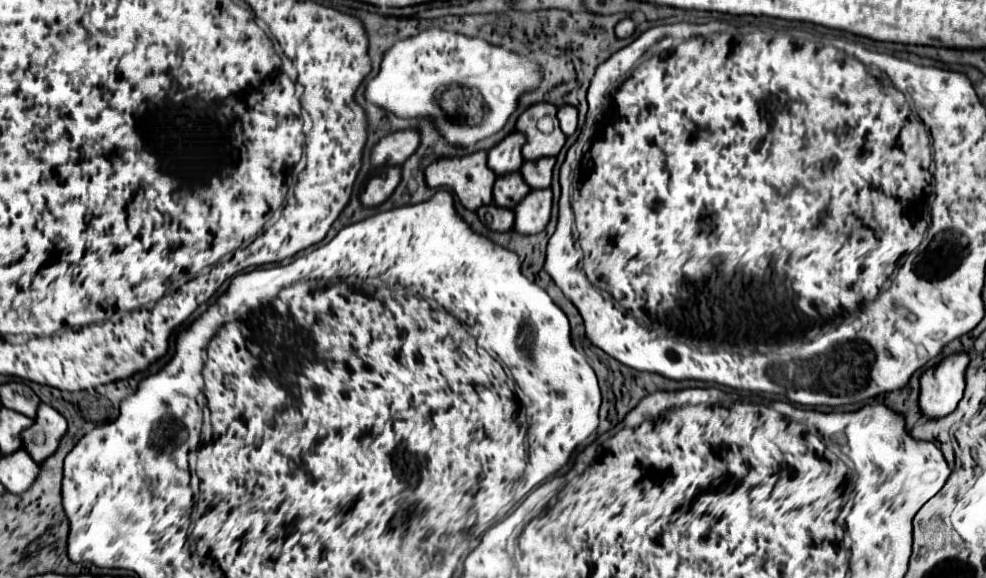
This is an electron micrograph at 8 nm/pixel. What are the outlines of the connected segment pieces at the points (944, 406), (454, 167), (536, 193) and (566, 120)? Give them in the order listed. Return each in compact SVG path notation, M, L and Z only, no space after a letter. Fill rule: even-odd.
M952 354L938 366L926 370L920 378L920 408L928 420L938 420L952 414L964 396L964 370L968 354Z
M474 152L474 154L462 156L462 158L440 158L426 168L426 184L430 188L440 188L440 184L442 184L444 188L448 188L456 194L456 198L460 200L460 204L466 210L472 210L472 212L494 202L494 198L492 198L494 180L496 180L496 176L486 164L486 152Z
M532 190L522 204L514 210L514 230L532 236L538 232L544 232L548 222L550 222L550 212L552 212L552 190Z
M562 106L558 110L558 120L560 120L560 128L566 136L572 136L578 128L578 110L574 106Z

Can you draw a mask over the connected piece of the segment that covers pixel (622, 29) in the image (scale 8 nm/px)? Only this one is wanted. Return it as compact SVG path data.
M630 18L620 20L618 26L616 26L616 36L618 36L618 38L630 38L630 36L634 34L634 28L636 28L636 24L634 24Z

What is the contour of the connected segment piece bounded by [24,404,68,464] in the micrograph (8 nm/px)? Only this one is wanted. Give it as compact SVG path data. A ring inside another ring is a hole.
M40 404L34 426L26 430L26 438L24 438L26 440L26 452L32 456L34 462L42 464L58 450L58 444L60 444L62 436L66 434L66 430L68 430L66 418L60 412L56 412L52 406ZM38 432L44 434L42 444L34 442L34 434L38 434Z

